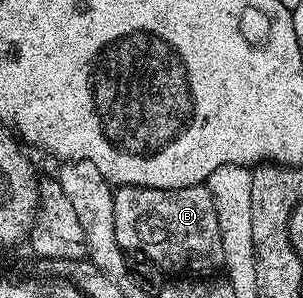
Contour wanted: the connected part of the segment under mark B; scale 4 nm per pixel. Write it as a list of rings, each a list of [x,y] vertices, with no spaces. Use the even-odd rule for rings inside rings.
[[[204,185],[184,189],[152,189],[151,187],[120,187],[114,192],[116,241],[126,253],[139,251],[147,255],[162,271],[175,271],[175,276],[198,277],[201,271],[222,267],[224,244],[220,242],[220,221],[216,221],[216,201]]]

